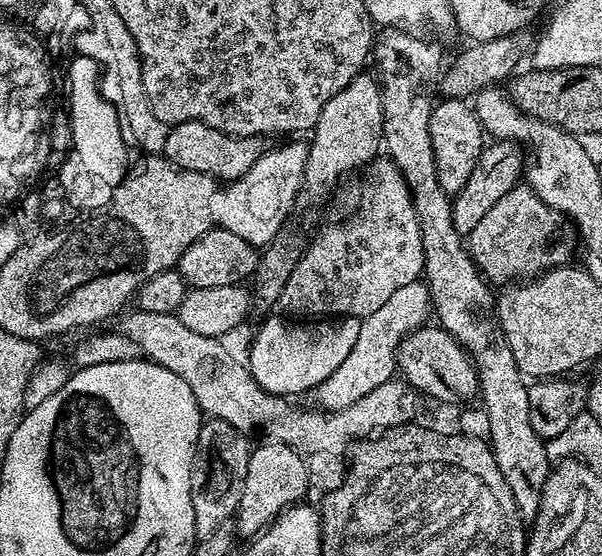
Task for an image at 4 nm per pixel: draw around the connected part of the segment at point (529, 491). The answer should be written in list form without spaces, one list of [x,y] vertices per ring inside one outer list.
[[[392,28],[382,29],[376,35],[371,58],[374,63],[377,61],[378,71],[376,70],[376,73],[379,75],[381,103],[385,113],[383,146],[386,151],[389,149],[388,157],[405,177],[409,194],[413,197],[413,207],[417,213],[423,236],[423,252],[425,253],[423,278],[429,287],[432,311],[435,313],[435,318],[437,314],[436,321],[441,329],[446,330],[467,351],[477,368],[479,398],[489,421],[487,441],[493,450],[495,464],[499,464],[501,479],[507,484],[520,521],[523,520],[525,524],[529,524],[537,514],[541,503],[541,489],[551,469],[551,463],[545,451],[546,439],[540,438],[535,432],[535,428],[531,428],[529,386],[521,369],[515,364],[515,356],[511,356],[511,344],[507,344],[507,336],[503,336],[503,328],[497,319],[494,291],[489,291],[491,289],[490,283],[486,281],[481,271],[473,263],[472,258],[469,257],[466,243],[453,224],[450,195],[446,194],[445,189],[439,184],[439,176],[435,168],[435,154],[431,144],[431,132],[429,131],[429,121],[435,102],[434,99],[429,99],[428,90],[432,82],[434,85],[440,79],[443,73],[443,61],[441,62],[440,48],[432,46],[429,42],[424,42],[421,38],[424,37],[408,30]]]

